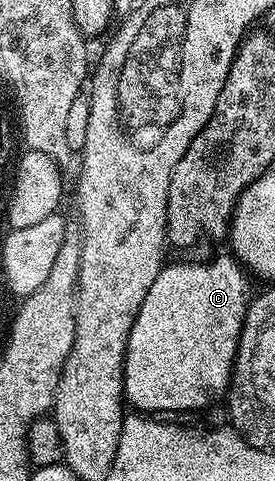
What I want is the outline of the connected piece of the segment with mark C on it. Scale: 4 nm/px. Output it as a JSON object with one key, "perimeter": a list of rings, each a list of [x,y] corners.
{"perimeter":[[[233,256],[214,258],[211,262],[163,265],[156,280],[152,280],[152,288],[148,288],[140,304],[140,312],[134,317],[126,345],[126,362],[122,365],[125,401],[129,405],[131,402],[135,411],[202,410],[229,391],[240,332],[252,297],[250,280],[252,281],[251,275]]]}

